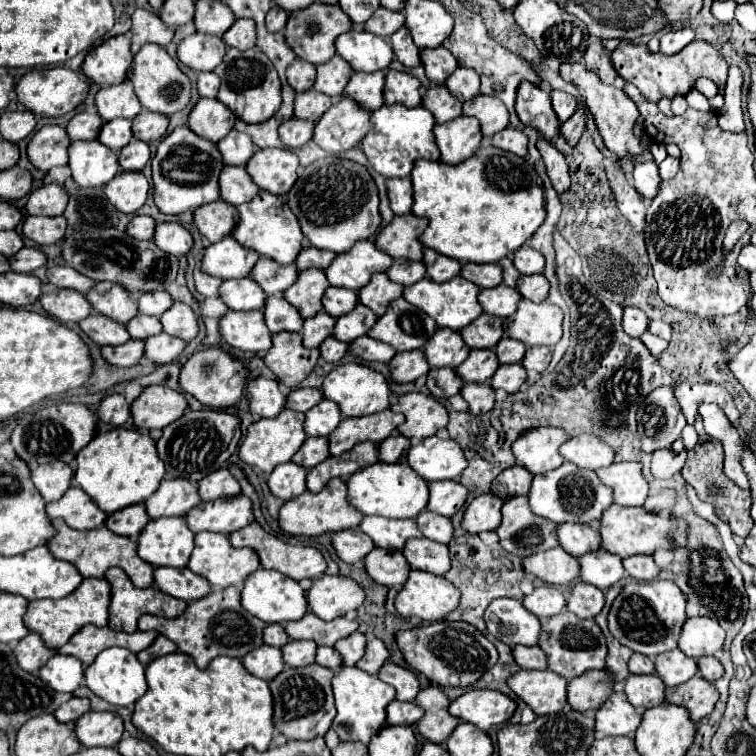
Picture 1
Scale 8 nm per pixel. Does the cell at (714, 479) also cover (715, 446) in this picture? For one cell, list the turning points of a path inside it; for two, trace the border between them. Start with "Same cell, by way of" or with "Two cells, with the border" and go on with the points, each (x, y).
Same cell, by way of (713, 463)

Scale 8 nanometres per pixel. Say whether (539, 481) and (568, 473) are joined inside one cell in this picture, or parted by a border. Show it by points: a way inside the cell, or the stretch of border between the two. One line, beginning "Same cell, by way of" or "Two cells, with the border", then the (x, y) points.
Same cell, by way of (554, 478)

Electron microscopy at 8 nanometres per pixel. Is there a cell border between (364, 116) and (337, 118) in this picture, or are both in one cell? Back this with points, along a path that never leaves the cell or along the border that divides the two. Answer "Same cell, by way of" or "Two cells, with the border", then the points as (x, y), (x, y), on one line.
Same cell, by way of (351, 119)

